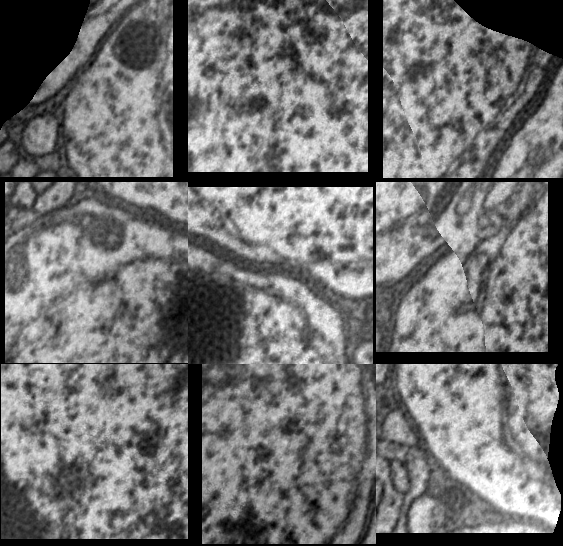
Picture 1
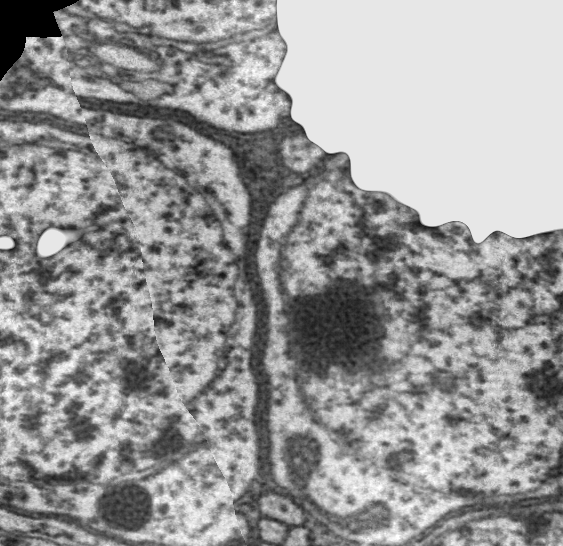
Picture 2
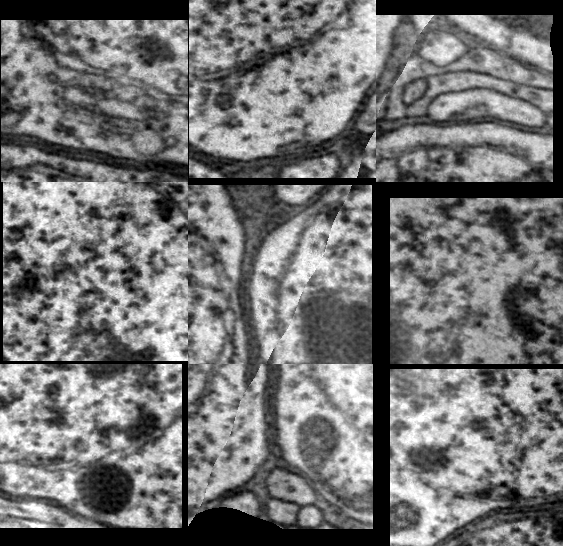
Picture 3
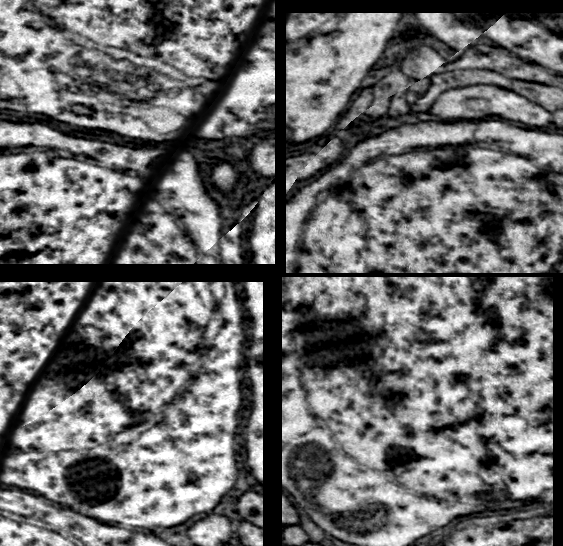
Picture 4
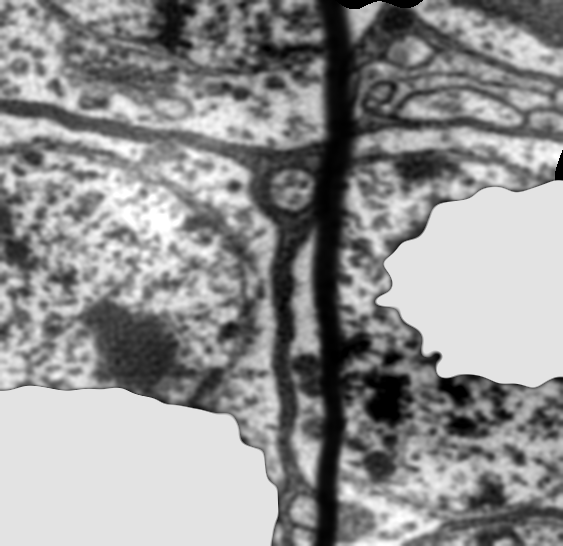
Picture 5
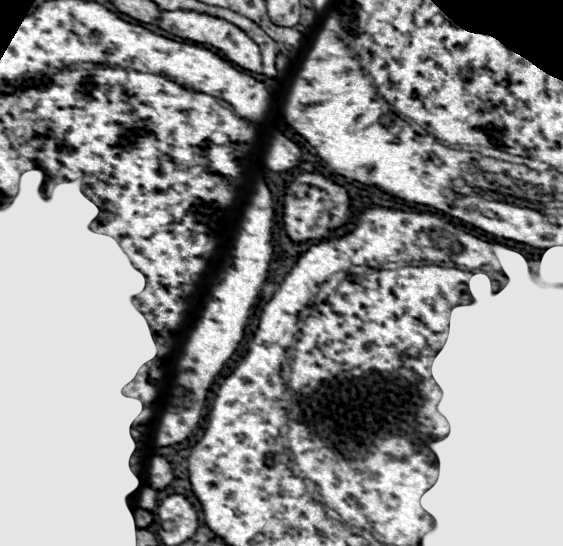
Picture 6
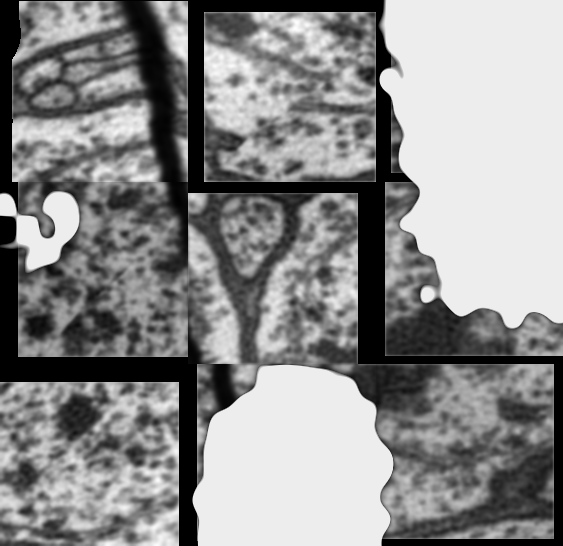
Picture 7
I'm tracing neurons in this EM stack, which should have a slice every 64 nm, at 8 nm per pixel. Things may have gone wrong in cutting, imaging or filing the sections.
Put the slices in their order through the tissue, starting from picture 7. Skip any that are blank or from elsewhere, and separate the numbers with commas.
7, 6, 5, 4, 3, 2, 1

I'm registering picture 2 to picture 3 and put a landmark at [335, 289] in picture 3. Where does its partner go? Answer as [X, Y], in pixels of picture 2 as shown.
[324, 288]

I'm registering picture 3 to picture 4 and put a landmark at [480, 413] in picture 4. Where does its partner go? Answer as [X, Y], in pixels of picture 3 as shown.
[509, 411]

